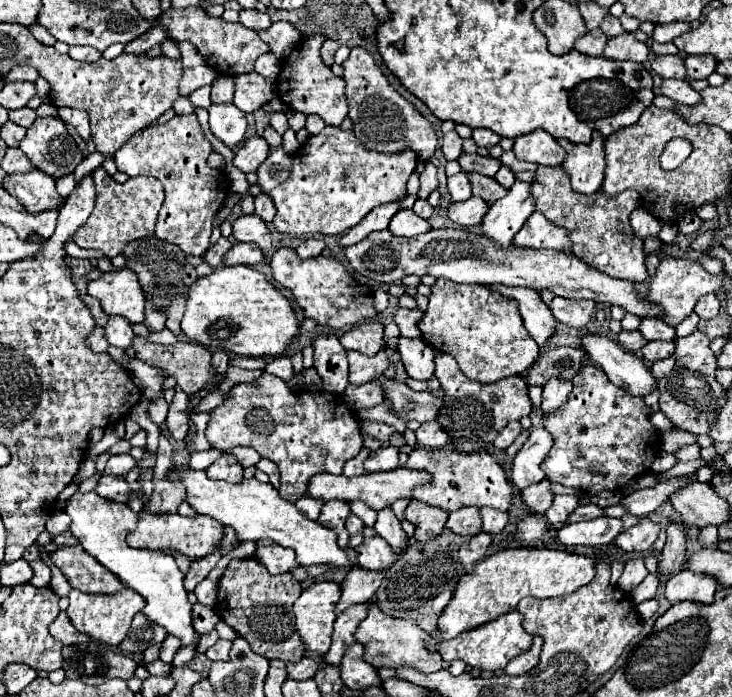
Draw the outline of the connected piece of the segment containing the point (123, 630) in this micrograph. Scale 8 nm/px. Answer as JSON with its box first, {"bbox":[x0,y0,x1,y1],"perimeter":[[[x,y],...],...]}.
{"bbox":[66,588,144,646],"perimeter":[[[124,588],[116,594],[106,594],[106,596],[104,594],[92,596],[92,594],[84,594],[80,590],[70,590],[68,600],[70,600],[70,606],[66,612],[68,612],[72,624],[76,626],[76,630],[82,630],[84,634],[92,636],[94,640],[110,644],[110,646],[118,646],[126,638],[134,614],[138,614],[144,608],[144,598],[130,588]]]}

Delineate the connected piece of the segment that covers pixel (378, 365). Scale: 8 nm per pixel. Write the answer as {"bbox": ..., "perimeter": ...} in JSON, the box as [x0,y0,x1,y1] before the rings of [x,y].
{"bbox":[348,350,388,386],"perimeter":[[[380,350],[374,356],[364,356],[360,352],[348,352],[348,362],[350,362],[350,384],[362,386],[378,376],[382,376],[388,368],[388,356],[386,350]]]}

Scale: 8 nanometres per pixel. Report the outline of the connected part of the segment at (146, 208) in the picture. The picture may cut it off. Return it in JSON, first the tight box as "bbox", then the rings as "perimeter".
{"bbox":[72,166,164,258],"perimeter":[[[98,166],[98,170],[92,172],[92,178],[96,186],[96,206],[90,214],[90,220],[84,226],[80,226],[72,238],[80,248],[102,250],[104,254],[114,258],[126,248],[128,242],[154,234],[156,216],[164,202],[162,184],[156,178],[138,176],[128,178],[124,184],[118,184],[112,176],[106,174],[102,166]]]}

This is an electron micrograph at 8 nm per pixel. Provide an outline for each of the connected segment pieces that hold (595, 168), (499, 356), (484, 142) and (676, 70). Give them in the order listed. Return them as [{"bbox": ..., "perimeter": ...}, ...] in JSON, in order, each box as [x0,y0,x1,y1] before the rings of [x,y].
[{"bbox":[558,132,606,194],"perimeter":[[[594,132],[590,144],[572,144],[564,138],[560,138],[558,144],[566,150],[562,166],[572,180],[572,188],[580,194],[592,194],[600,190],[606,170],[604,138]]]},{"bbox":[418,278,540,384],"perimeter":[[[438,278],[432,286],[428,310],[418,324],[422,338],[438,352],[456,358],[460,370],[476,382],[488,384],[526,372],[540,354],[540,346],[522,324],[516,302],[492,294],[480,284],[456,284]]]},{"bbox":[472,128,502,148],"perimeter":[[[478,128],[478,130],[472,130],[472,140],[476,142],[476,146],[484,146],[484,148],[492,148],[496,146],[502,138],[490,130],[484,130],[484,128]]]},{"bbox":[652,54,686,80],"perimeter":[[[678,54],[674,56],[656,56],[652,60],[652,70],[662,76],[662,78],[678,78],[686,80],[686,68],[684,68],[684,58]]]}]

